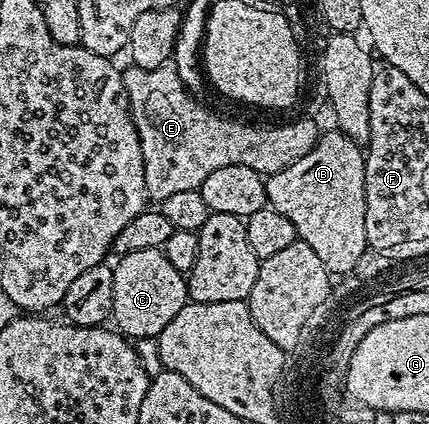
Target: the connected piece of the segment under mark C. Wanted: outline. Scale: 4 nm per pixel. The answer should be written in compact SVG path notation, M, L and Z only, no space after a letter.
M139 249L139 253L127 253L116 260L115 301L112 322L116 330L130 340L156 339L167 329L171 317L190 302L189 284L186 276L165 256L161 249Z

